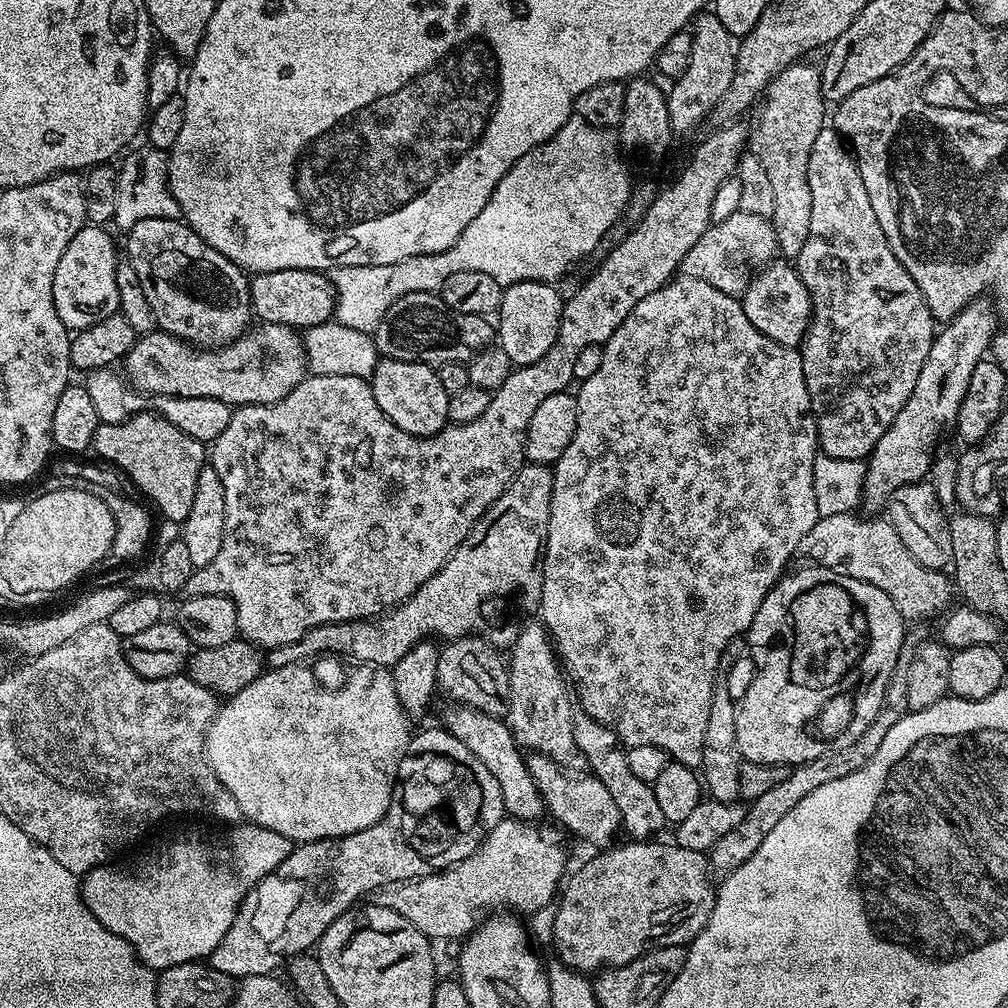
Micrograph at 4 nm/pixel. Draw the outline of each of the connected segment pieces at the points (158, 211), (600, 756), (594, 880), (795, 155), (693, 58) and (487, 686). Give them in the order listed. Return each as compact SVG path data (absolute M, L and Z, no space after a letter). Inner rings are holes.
M151 146L143 147L133 147L123 157L123 160L125 159L124 165L119 165L118 168L116 178L117 197L115 199L112 220L114 224L117 224L121 228L121 233L124 234L128 233L135 224L142 222L146 218L181 219L180 207L168 185L167 155L159 148Z
M583 710L573 711L572 730L575 745L580 750L583 761L589 764L589 771L600 780L618 806L621 829L628 832L631 839L646 840L662 826L666 821L662 810L659 809L658 800L654 796L652 786L634 777L634 772L629 766L629 758L625 745L621 743L612 728L600 724L594 718L588 716Z
M675 842L627 843L597 851L600 852L597 856L590 857L573 876L571 873L567 877L559 893L551 947L560 955L560 964L573 973L596 974L605 968L634 962L656 948L687 946L710 918L717 885L705 853L686 850Z
M808 62L789 65L770 81L759 105L760 113L756 121L750 124L751 155L760 157L762 166L766 166L766 175L774 185L774 214L770 219L776 235L776 247L779 255L789 262L795 261L802 246L806 246L806 238L810 238L810 149L814 146L814 138L818 138L818 134L826 127L826 101L820 92L820 68L804 63Z
M705 10L690 25L692 45L690 46L690 66L681 76L671 81L672 89L667 89L668 113L673 133L692 132L705 119L711 117L716 103L730 88L730 82L736 73L736 53L734 37L722 26L715 11Z
M459 636L457 640L449 640L440 648L438 658L438 674L436 686L441 693L445 692L449 701L465 704L474 710L480 710L482 714L490 714L501 718L508 715L508 699L510 698L510 686L508 685L508 669L503 655L489 644L482 636Z

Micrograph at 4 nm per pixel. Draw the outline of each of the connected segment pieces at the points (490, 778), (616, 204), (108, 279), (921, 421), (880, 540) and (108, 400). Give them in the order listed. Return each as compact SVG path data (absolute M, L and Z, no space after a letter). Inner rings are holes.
M443 727L428 728L417 736L415 733L408 741L396 790L384 817L374 822L374 826L354 834L329 840L310 840L293 847L282 866L250 889L230 930L226 930L226 938L222 938L212 951L210 966L215 972L233 978L273 975L277 971L275 968L283 969L292 957L315 949L334 918L359 905L378 889L385 888L387 884L405 884L431 872L441 872L443 868L462 862L462 858L470 858L482 839L480 815L483 812L491 818L505 815L502 790L498 790L494 774L490 774L490 770L486 770L486 766L482 766L468 748L445 732Z
M574 114L565 122L562 130L558 130L558 134L522 154L522 158L510 166L502 182L498 182L494 194L490 194L490 202L482 206L482 214L478 214L478 218L474 218L474 222L462 230L458 242L454 242L450 250L422 254L402 262L331 269L332 289L336 291L334 316L344 324L336 324L337 321L331 320L305 329L302 339L309 371L317 376L369 379L380 359L375 337L369 333L378 326L386 310L390 310L390 306L394 306L394 302L406 294L439 293L442 282L446 282L450 274L478 270L478 274L490 274L490 278L502 286L527 280L559 281L559 276L567 268L574 267L583 256L590 255L603 242L604 235L615 226L620 211L627 206L628 195L634 192L627 166L617 137L611 131L590 126L582 117Z
M85 226L70 238L70 246L58 258L54 270L52 301L58 318L70 330L79 330L102 322L102 318L117 315L120 310L118 298L118 278L116 277L116 244L112 241L109 229L104 226Z
M988 298L971 300L968 307L937 331L930 354L926 354L926 362L922 362L922 374L918 374L914 394L910 394L898 418L894 418L886 434L878 438L872 455L867 457L862 504L869 508L865 508L869 513L879 513L876 511L887 505L894 490L921 483L929 475L933 453L937 451L936 436L943 434L947 424L948 427L955 425L962 398L966 398L970 386L970 374L974 374L974 366L985 359L997 331L998 317L993 301Z
M850 511L821 516L814 522L810 534L802 538L799 555L804 555L808 559L805 561L813 565L878 586L878 590L894 602L905 621L924 620L935 612L943 613L953 603L953 581L943 571L922 566L922 562L902 546L902 538L898 538L898 530L894 530L891 520L856 515L855 511Z
M99 368L93 372L87 373L83 377L82 383L86 394L90 394L91 401L94 402L94 410L102 424L113 424L129 420L131 416L136 415L137 411L147 407L155 412L164 420L169 420L178 430L190 434L190 438L211 442L226 430L230 422L233 409L226 402L218 398L178 398L177 396L150 396L145 397L137 393L136 389L124 379L119 371L112 368Z

